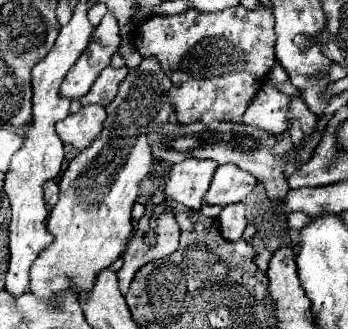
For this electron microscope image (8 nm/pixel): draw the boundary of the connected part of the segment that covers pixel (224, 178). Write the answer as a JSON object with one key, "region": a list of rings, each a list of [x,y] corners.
{"region":[[[219,165],[213,183],[205,195],[205,201],[213,205],[239,203],[253,191],[255,185],[257,179],[237,165]]]}

